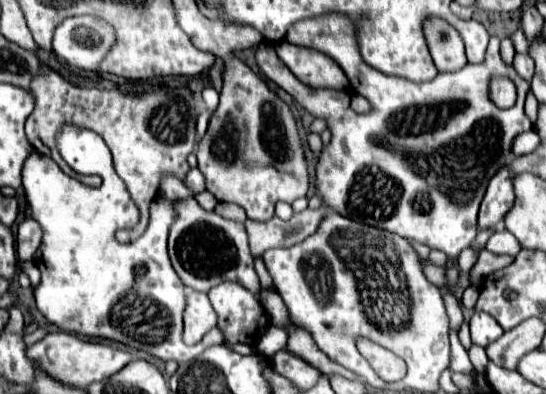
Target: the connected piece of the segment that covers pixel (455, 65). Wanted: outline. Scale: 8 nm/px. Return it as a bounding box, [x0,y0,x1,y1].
[425,19,467,71]

